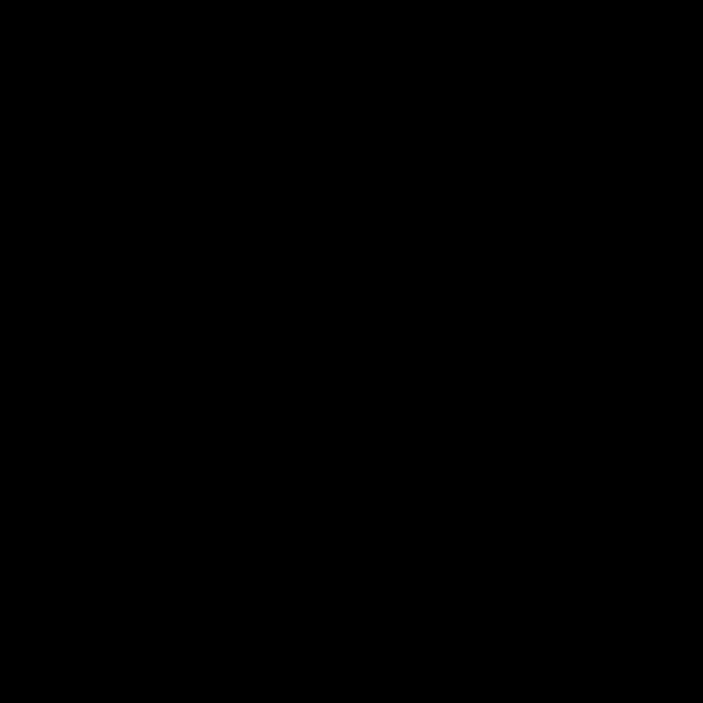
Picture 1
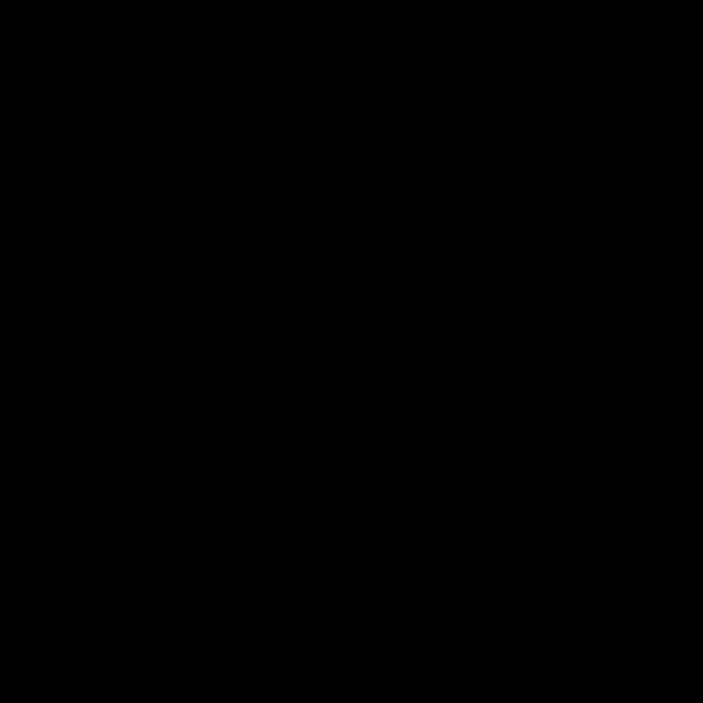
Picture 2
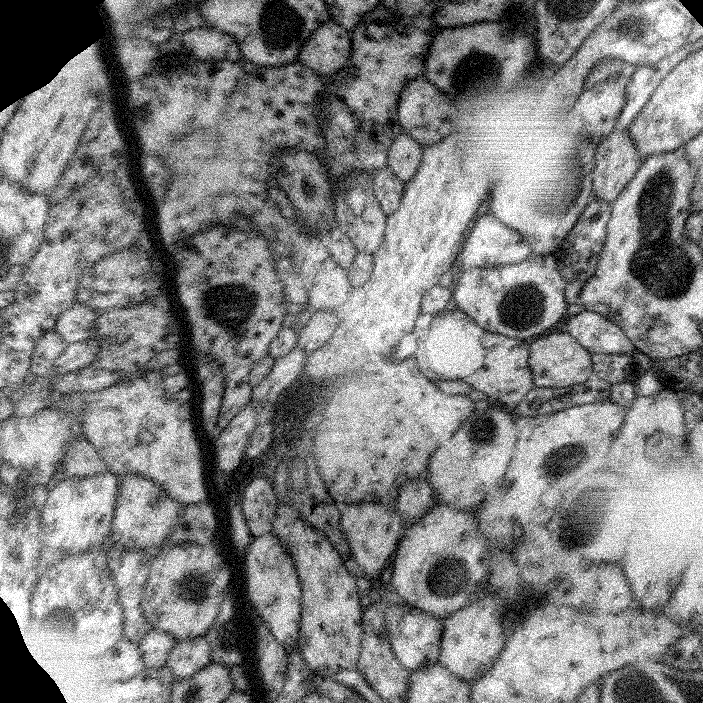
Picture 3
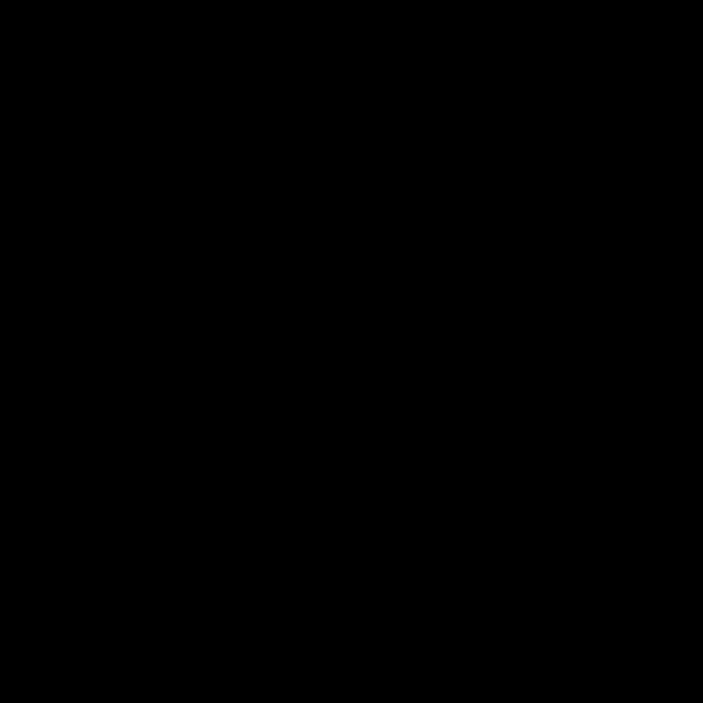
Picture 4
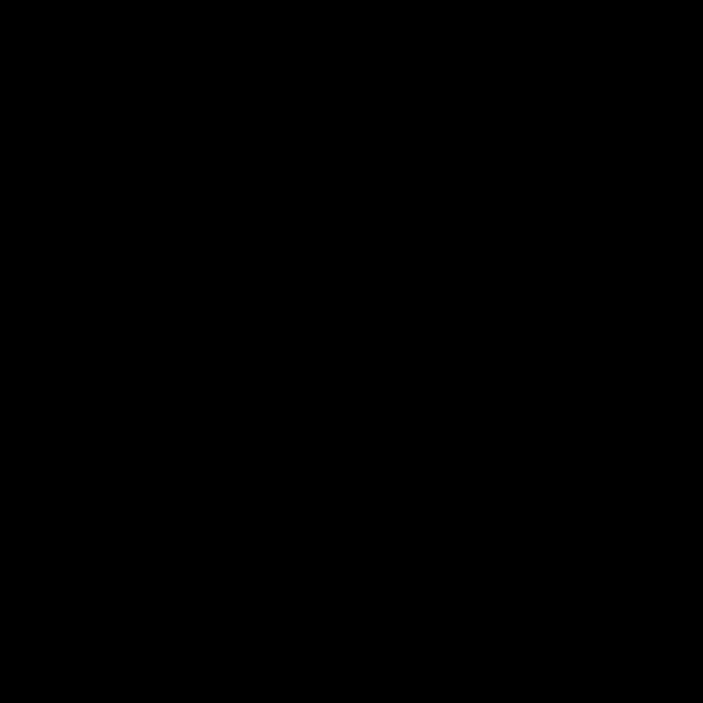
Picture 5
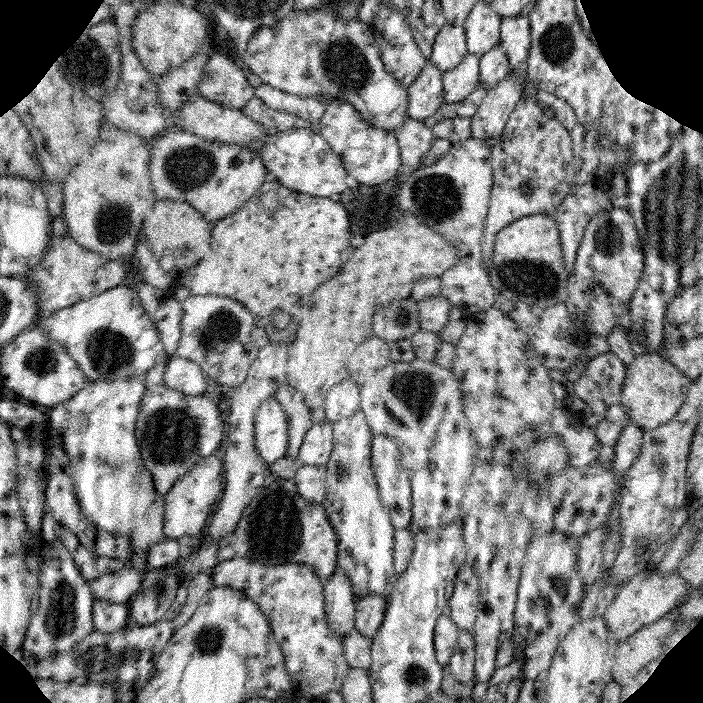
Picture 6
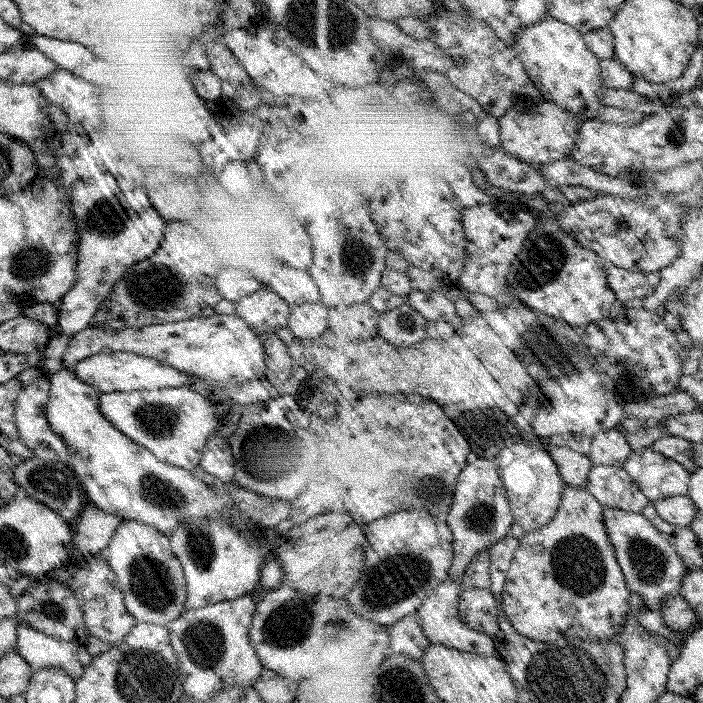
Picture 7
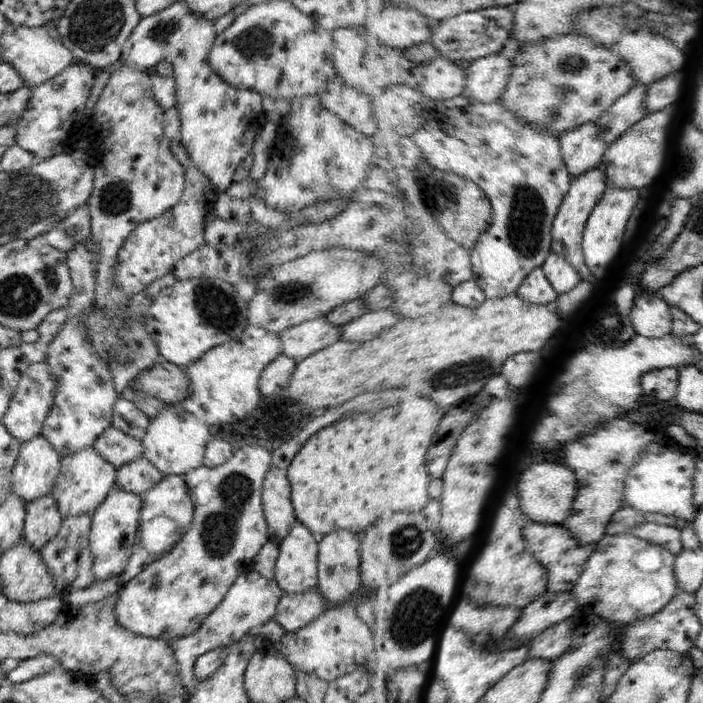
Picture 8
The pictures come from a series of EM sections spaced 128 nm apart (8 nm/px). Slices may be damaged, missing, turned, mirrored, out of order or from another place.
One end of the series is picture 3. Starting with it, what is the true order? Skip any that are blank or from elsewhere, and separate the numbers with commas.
3, 8, 6, 7

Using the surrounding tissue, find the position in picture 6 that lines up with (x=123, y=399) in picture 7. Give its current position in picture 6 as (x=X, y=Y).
(x=163, y=467)

